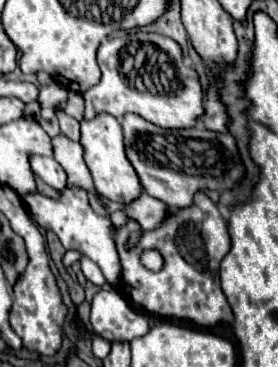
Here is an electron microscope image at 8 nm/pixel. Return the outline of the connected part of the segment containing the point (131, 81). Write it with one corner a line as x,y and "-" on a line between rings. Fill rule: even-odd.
127,32
101,42
97,64
103,72
101,82
89,88
85,98
85,118
95,118
103,112
121,118
127,112
139,114
155,126
179,130
193,128
203,116
203,88
197,72
183,64
181,46
167,36
149,32

